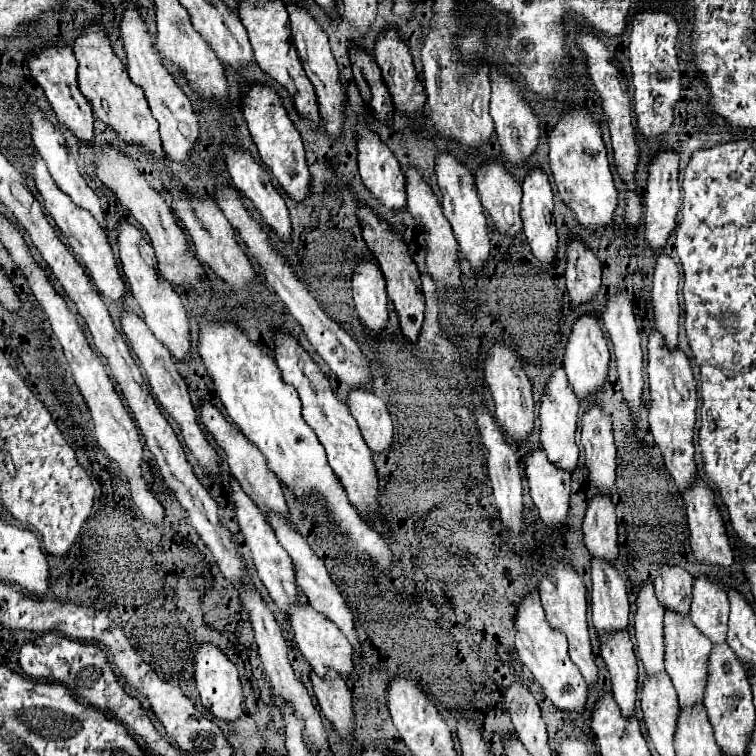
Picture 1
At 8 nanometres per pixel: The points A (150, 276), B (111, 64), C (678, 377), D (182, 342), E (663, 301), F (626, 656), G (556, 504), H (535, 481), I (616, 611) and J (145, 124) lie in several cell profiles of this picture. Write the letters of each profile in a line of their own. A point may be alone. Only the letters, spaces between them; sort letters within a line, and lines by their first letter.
A D
B J
C
E
F
G H
I

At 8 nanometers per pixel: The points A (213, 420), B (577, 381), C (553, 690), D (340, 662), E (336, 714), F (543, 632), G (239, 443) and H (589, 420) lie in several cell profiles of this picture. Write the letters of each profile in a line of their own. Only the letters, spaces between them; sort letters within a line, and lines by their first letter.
A G
B
C F
D
E
H

